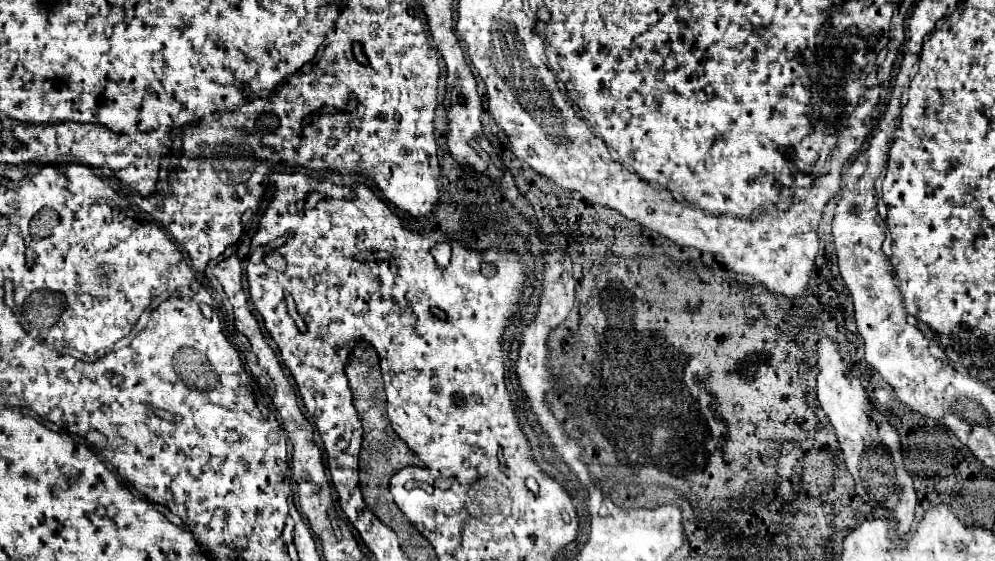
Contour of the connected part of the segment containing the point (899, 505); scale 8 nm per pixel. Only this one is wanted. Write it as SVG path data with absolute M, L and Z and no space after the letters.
M830 337L818 339L818 401L824 413L828 415L832 427L836 429L838 443L842 445L844 461L848 471L856 479L856 491L864 501L882 505L894 511L898 519L898 533L904 535L914 521L916 493L912 487L912 477L904 465L904 449L896 427L872 405L866 389L862 387L852 365L848 365L840 353L840 347Z

